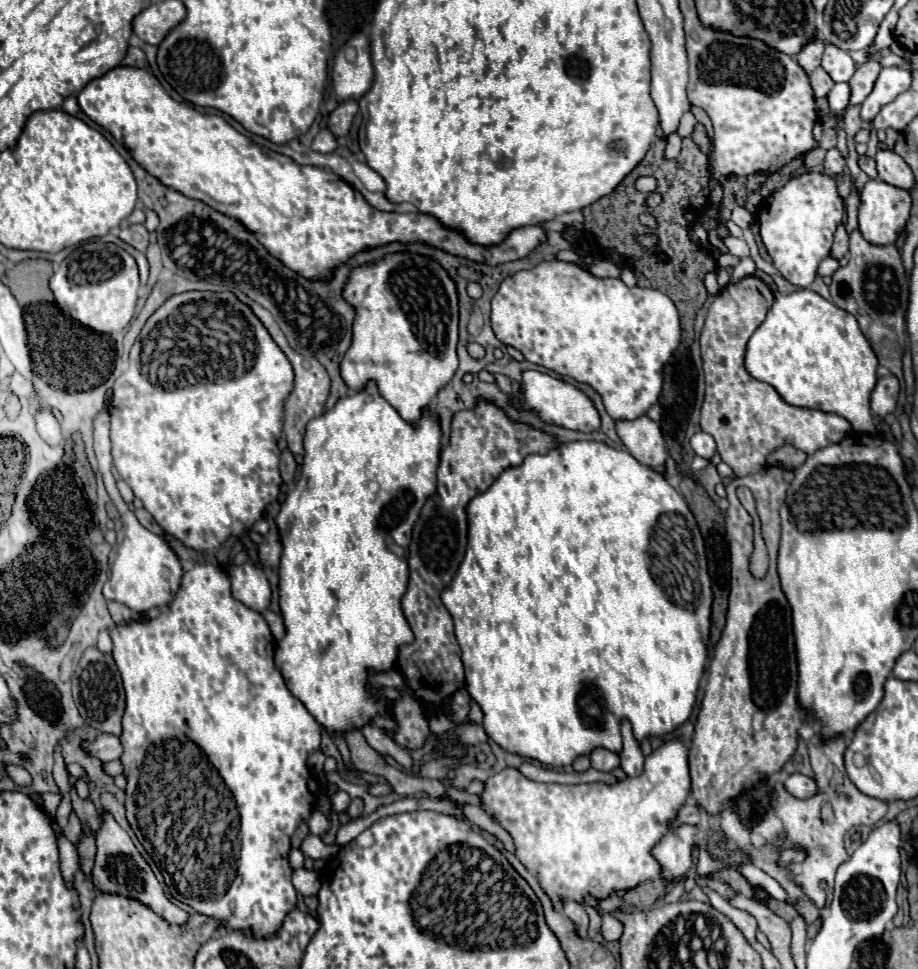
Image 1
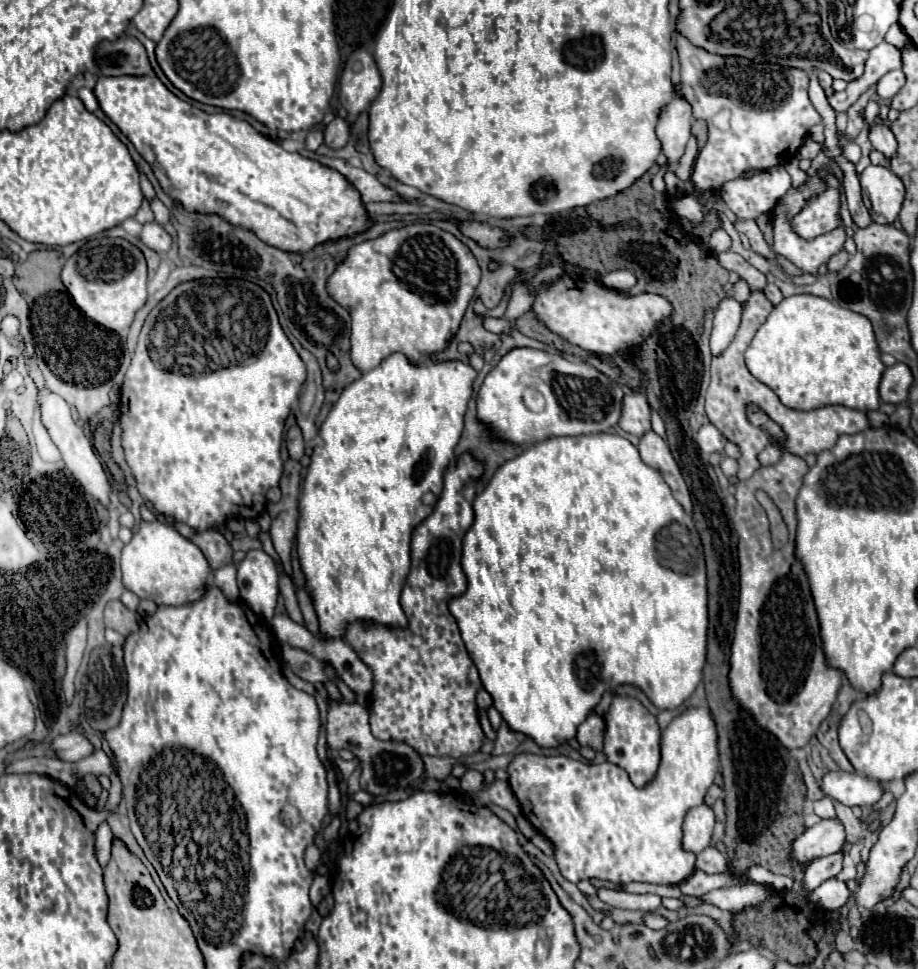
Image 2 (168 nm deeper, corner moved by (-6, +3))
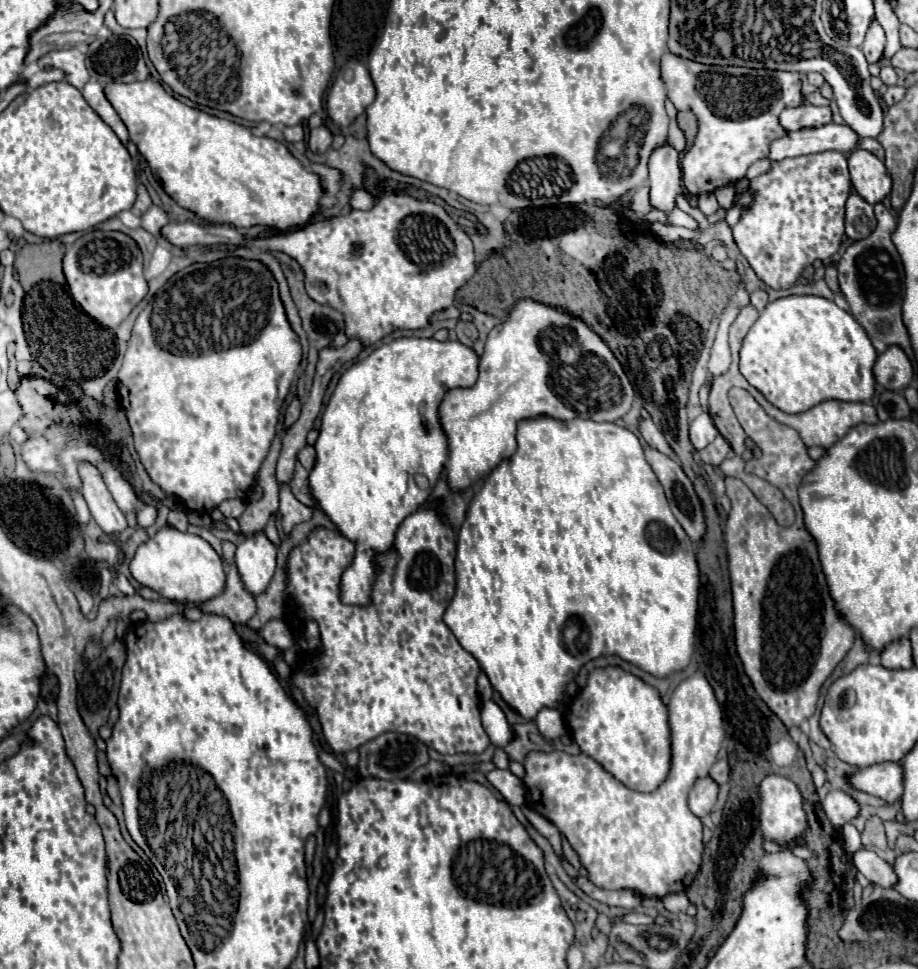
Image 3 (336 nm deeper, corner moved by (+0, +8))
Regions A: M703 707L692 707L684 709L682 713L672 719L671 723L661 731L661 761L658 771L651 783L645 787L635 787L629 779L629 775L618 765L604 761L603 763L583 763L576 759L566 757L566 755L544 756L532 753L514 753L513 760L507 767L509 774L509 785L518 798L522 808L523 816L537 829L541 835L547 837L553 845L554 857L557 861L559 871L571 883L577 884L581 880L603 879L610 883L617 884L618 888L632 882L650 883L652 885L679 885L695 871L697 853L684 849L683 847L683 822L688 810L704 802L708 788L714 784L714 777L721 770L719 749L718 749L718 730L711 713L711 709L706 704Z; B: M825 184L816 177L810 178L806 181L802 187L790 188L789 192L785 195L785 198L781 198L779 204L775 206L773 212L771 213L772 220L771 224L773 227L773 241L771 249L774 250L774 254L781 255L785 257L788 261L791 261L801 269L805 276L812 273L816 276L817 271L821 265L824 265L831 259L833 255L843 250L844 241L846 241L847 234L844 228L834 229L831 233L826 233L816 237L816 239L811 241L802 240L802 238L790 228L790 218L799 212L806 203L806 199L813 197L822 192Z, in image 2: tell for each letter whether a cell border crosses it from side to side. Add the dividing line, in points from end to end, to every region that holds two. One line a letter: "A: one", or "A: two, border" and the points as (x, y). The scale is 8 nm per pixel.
A: one
B: one

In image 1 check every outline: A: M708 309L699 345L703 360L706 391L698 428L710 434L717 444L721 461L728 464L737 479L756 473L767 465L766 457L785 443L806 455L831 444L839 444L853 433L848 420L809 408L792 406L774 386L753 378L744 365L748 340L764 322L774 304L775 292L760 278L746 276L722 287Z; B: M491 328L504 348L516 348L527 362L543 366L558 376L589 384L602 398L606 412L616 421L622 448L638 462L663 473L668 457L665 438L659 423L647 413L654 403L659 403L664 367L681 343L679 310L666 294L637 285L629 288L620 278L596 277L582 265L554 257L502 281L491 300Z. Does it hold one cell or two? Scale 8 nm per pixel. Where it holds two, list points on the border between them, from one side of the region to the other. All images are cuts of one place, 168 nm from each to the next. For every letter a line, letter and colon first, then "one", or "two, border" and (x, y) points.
A: one
B: two, border (646, 415), (640, 415), (633, 419), (615, 420)

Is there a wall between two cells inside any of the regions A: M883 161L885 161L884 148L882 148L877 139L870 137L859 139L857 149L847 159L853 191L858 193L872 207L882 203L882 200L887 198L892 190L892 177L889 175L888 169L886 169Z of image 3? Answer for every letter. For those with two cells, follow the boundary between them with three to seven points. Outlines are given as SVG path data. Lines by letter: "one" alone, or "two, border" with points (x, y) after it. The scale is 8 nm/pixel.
A: two, border (858, 147), (873, 153), (882, 161)

